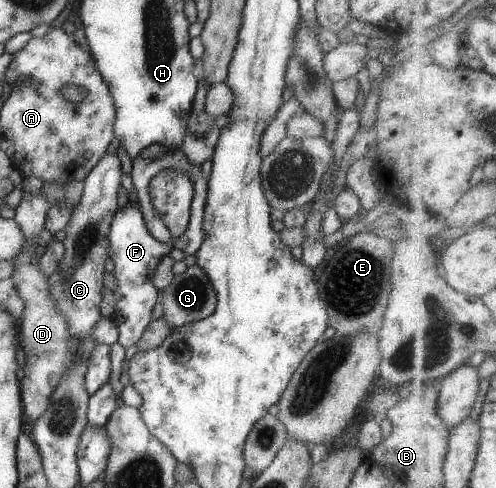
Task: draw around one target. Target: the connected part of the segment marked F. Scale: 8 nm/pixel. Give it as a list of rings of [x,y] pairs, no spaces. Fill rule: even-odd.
[[[128,203],[114,213],[109,231],[107,232],[108,258],[113,261],[113,277],[117,288],[113,290],[113,313],[110,320],[118,329],[119,346],[127,349],[135,345],[150,322],[150,313],[158,299],[159,291],[151,283],[152,269],[158,264],[161,256],[169,253],[169,244],[160,244],[145,229],[141,212],[137,204]]]

